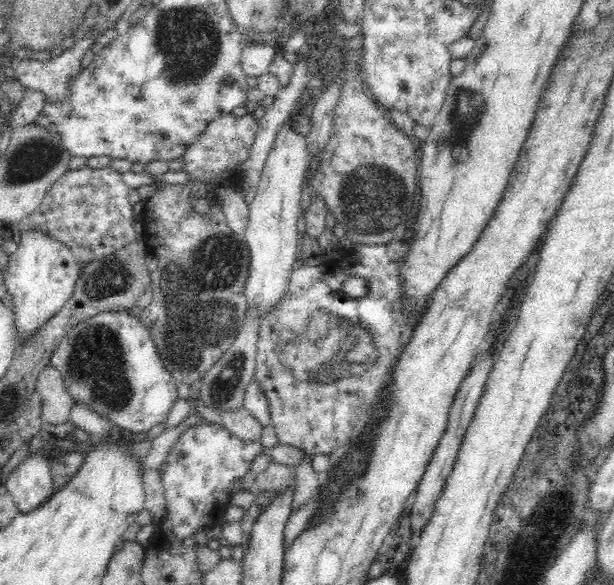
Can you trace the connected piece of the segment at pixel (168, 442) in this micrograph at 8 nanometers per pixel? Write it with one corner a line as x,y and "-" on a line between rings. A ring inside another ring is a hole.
189,414
177,426
166,428
160,435
157,435
151,441
151,448
146,457
144,457
144,465
150,469
159,470
162,462
166,459
168,452
176,443
178,437
189,427
201,425
204,422
206,424
212,423
205,421
205,419
198,414

